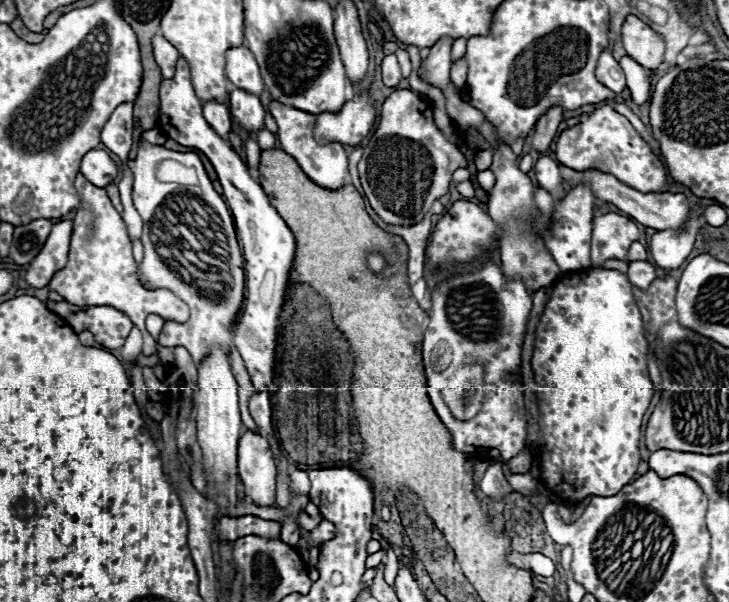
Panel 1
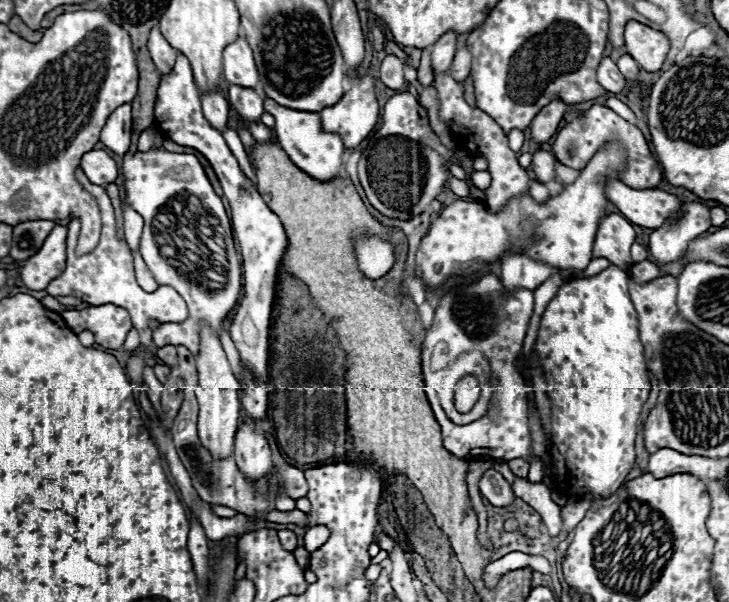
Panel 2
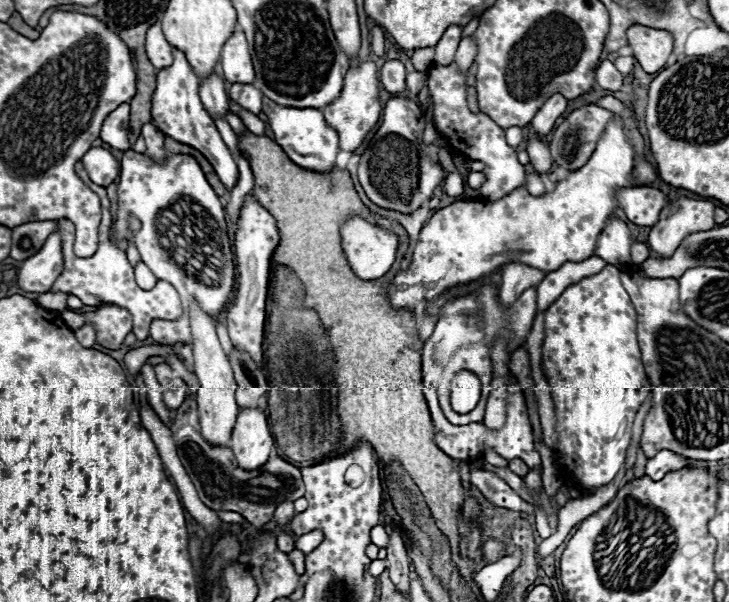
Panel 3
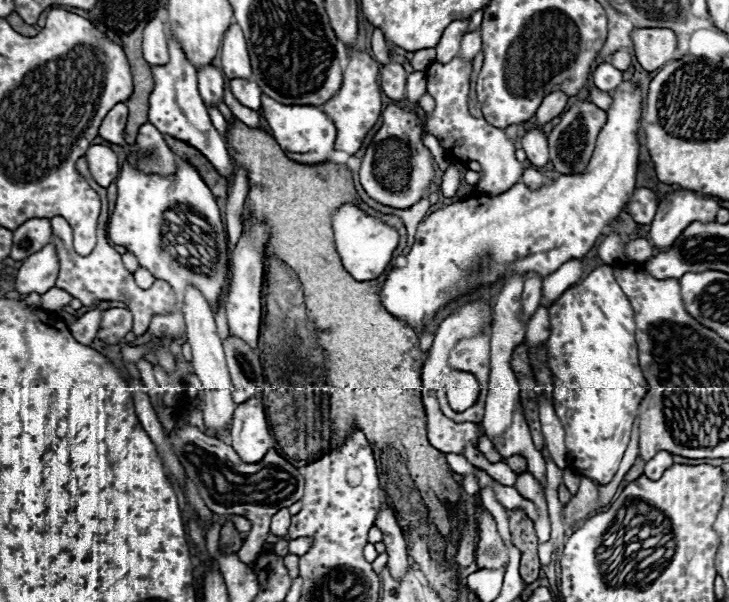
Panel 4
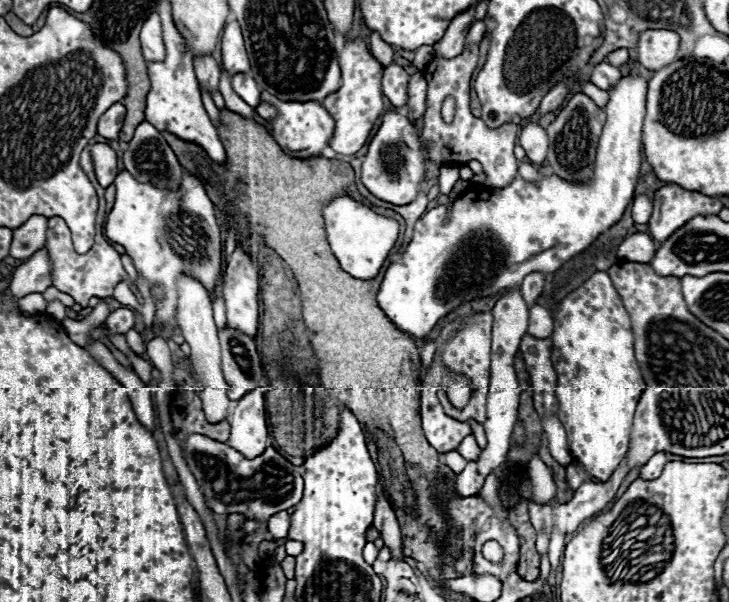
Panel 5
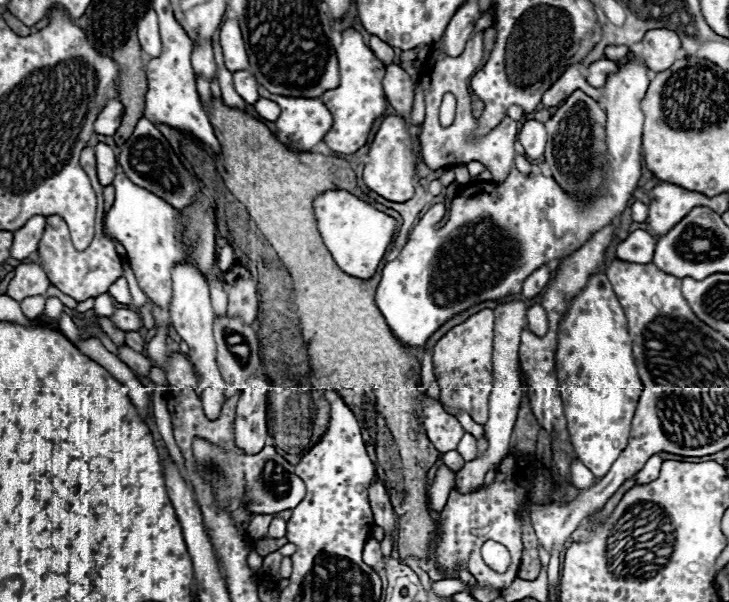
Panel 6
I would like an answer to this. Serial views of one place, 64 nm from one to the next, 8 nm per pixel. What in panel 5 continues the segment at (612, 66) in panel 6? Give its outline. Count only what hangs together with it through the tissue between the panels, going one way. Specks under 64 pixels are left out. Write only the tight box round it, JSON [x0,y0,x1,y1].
[590,62,622,90]

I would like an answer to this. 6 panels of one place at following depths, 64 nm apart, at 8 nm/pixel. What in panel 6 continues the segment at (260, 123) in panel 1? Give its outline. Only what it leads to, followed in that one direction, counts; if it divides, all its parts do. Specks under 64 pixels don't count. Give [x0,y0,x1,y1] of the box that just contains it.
[234,70,258,104]

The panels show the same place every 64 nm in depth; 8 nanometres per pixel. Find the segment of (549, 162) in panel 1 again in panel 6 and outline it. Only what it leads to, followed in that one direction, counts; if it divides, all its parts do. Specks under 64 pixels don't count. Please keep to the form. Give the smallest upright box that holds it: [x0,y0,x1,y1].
[518,120,546,160]

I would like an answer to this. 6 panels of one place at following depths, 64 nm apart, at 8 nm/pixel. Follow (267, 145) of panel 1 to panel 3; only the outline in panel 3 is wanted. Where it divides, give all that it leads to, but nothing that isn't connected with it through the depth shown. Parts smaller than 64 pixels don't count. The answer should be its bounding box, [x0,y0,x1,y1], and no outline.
[230,102,264,136]

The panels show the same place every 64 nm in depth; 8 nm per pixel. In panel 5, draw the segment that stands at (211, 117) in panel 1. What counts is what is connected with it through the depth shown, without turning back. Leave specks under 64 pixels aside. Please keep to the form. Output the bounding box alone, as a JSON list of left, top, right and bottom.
[194,56,220,92]

